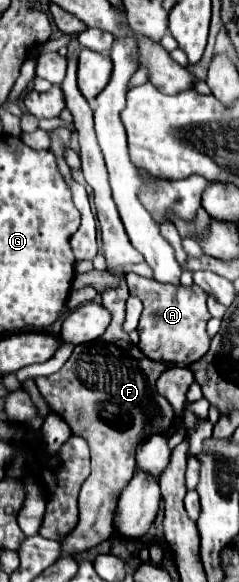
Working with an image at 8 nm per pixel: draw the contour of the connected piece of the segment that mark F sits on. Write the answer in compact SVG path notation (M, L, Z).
M117 272L115 280L115 286L101 292L103 306L113 316L105 334L75 346L71 358L59 372L35 378L35 384L51 410L69 424L73 434L85 438L91 448L91 476L79 492L79 524L59 540L61 558L87 552L113 534L115 502L135 474L133 454L139 442L151 434L167 432L175 418L169 402L155 390L155 380L171 364L147 358L121 330L129 288L123 272Z

